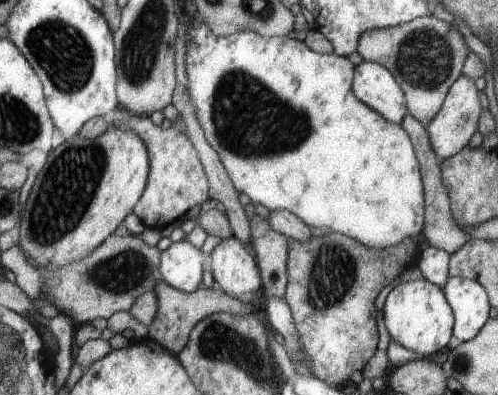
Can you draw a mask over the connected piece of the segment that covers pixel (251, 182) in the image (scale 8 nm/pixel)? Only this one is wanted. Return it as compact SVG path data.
M203 21L188 31L188 51L186 51L186 69L190 81L190 97L196 109L196 119L201 124L208 144L218 153L220 161L226 169L234 189L244 193L254 205L260 204L270 211L286 210L302 219L306 225L315 228L331 229L355 241L360 241L374 249L385 249L396 246L404 239L422 233L424 226L424 189L422 189L423 173L412 147L411 137L401 125L390 123L379 115L374 108L368 107L354 93L354 65L348 57L315 53L304 41L290 37L260 36L252 31L240 31L228 36L218 36Z

